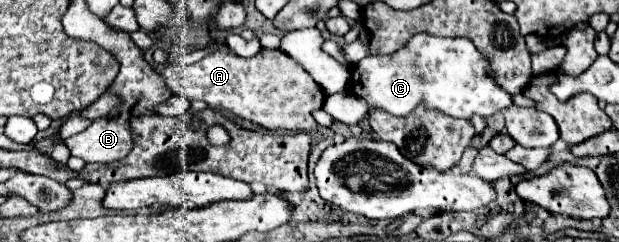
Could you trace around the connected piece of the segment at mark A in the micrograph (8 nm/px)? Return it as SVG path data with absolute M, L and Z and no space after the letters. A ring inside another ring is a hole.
M262 47L252 57L240 57L230 49L228 51L216 49L210 55L206 55L202 61L188 65L188 67L166 65L164 71L160 73L160 77L164 79L164 83L168 85L168 89L174 95L180 95L188 101L204 101L214 111L236 115L236 117L252 121L268 131L306 131L306 133L310 133L318 127L312 113L316 109L322 109L322 105L324 105L324 93L316 85L316 81L312 77L308 77L308 73L298 63L294 63L286 53L282 53L278 49Z

